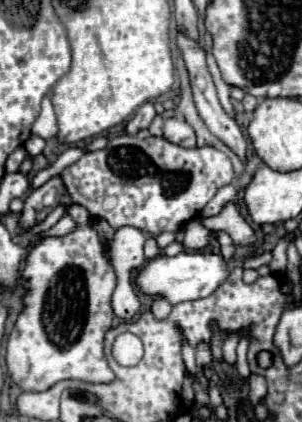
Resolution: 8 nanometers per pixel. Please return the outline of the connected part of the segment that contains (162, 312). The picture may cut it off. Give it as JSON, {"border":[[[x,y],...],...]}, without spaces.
{"border":[[[157,298],[151,304],[151,312],[155,314],[155,318],[167,318],[167,314],[171,312],[171,304],[165,298]]]}

